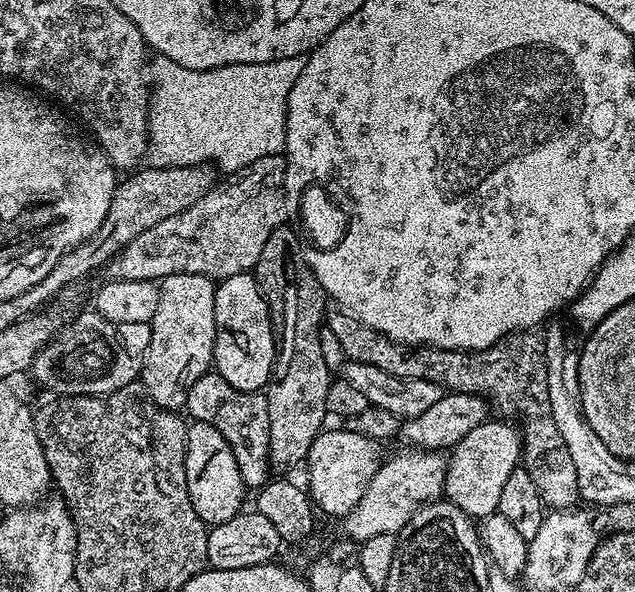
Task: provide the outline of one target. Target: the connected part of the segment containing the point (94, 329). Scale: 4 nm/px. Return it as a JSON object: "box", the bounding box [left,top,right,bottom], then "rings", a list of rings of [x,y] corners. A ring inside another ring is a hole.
{"box":[31,309,151,396],"rings":[[[89,309],[82,315],[60,328],[57,335],[34,357],[31,366],[33,379],[41,387],[53,391],[54,396],[62,395],[110,395],[115,389],[123,389],[123,385],[134,382],[140,376],[141,367],[145,363],[145,354],[149,348],[151,333],[149,323],[112,323],[105,319],[96,309]]]}

